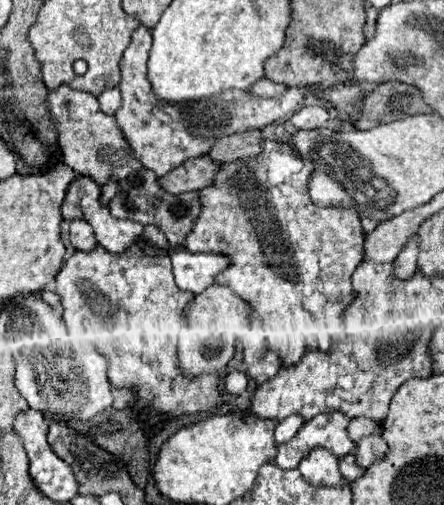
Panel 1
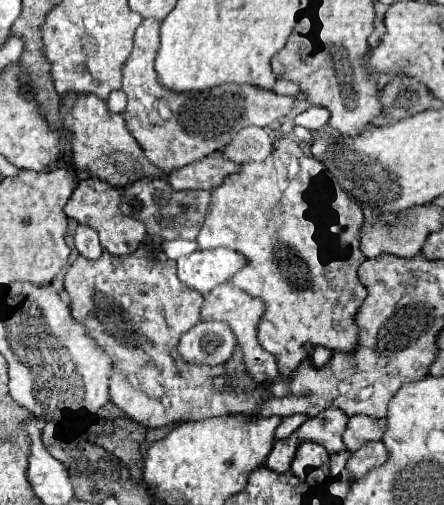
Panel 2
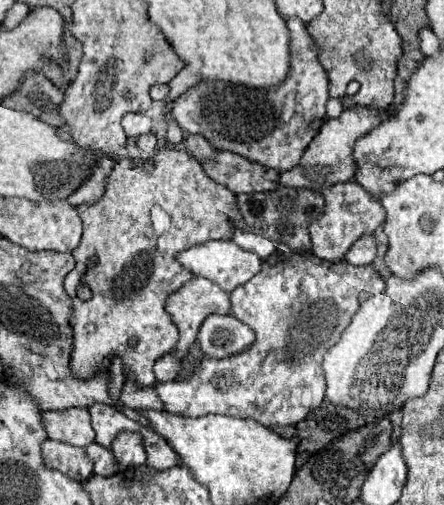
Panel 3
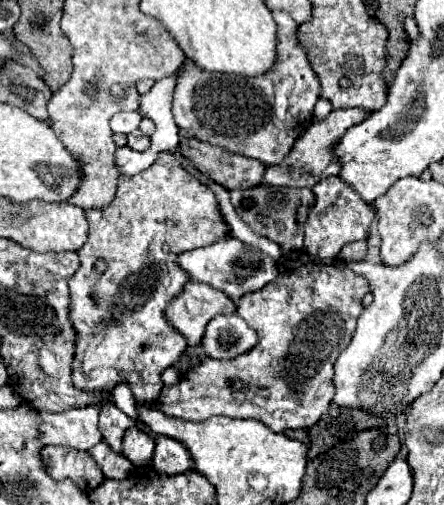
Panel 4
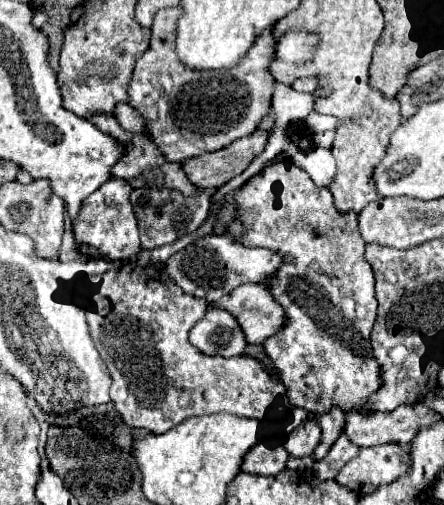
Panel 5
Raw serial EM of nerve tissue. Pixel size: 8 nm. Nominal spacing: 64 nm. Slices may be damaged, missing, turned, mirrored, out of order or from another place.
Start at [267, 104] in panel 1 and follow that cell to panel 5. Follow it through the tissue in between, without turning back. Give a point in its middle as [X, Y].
[189, 113]

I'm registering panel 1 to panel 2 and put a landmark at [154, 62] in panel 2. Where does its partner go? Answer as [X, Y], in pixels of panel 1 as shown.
[150, 63]

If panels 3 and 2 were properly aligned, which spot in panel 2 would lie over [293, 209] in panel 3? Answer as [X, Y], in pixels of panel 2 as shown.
[158, 205]

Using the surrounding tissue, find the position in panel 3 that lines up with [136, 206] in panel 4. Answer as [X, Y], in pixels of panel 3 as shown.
[128, 202]

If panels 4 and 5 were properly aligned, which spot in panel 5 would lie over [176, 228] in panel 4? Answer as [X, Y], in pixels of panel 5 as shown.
[267, 228]

